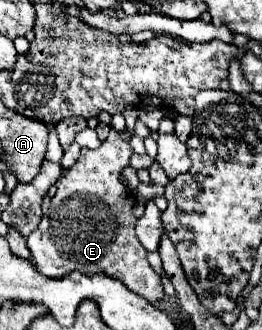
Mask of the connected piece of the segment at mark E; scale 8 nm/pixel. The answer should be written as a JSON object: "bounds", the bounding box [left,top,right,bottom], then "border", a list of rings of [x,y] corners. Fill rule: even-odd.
{"bounds":[27,130,163,304],"border":[[[116,130],[110,131],[107,140],[99,148],[94,150],[83,148],[75,166],[69,168],[67,174],[57,182],[57,194],[51,198],[49,214],[45,214],[39,226],[29,234],[27,246],[31,250],[37,270],[47,278],[65,278],[75,270],[79,270],[85,276],[105,274],[121,280],[131,292],[155,304],[163,298],[163,284],[159,274],[147,262],[147,250],[139,244],[135,236],[137,222],[137,218],[133,216],[135,194],[131,194],[129,200],[127,186],[121,182],[121,170],[129,166],[131,156],[133,148],[129,140],[122,139]],[[81,196],[87,196],[97,202],[89,202],[87,206],[83,204]],[[97,212],[99,214],[107,212],[105,218],[111,218],[111,224],[107,226],[103,222],[97,222],[99,220]],[[73,214],[81,218],[77,230],[73,230],[67,224],[67,218]],[[83,226],[87,226],[89,230],[87,228],[83,230]]]}

